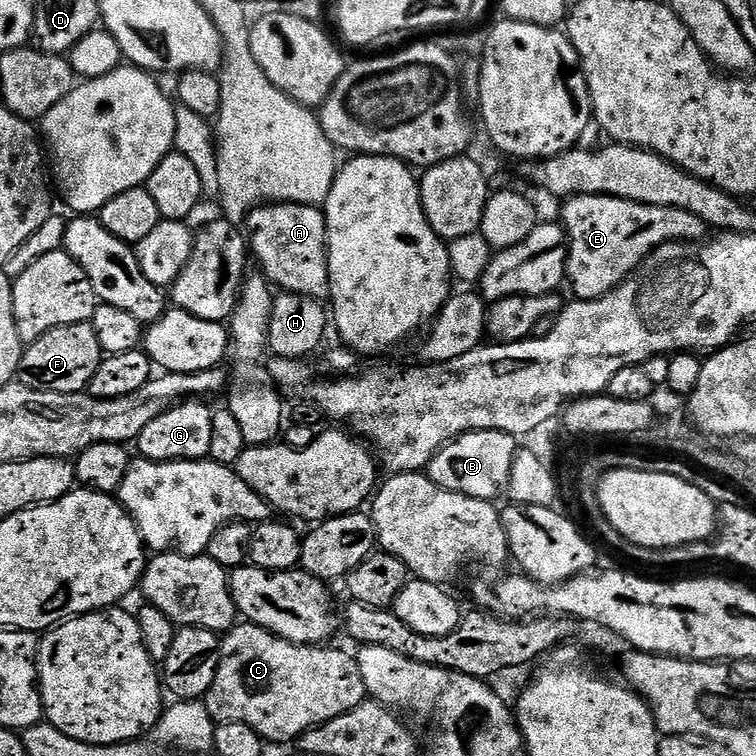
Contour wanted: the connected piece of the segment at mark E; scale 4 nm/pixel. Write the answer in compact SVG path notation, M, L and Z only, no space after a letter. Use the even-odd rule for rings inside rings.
M570 196L563 204L562 227L568 239L566 280L569 285L572 283L571 295L578 300L596 300L599 296L613 292L659 244L670 244L674 240L695 242L706 232L705 225L701 224L697 216L677 208L639 204L613 196Z

